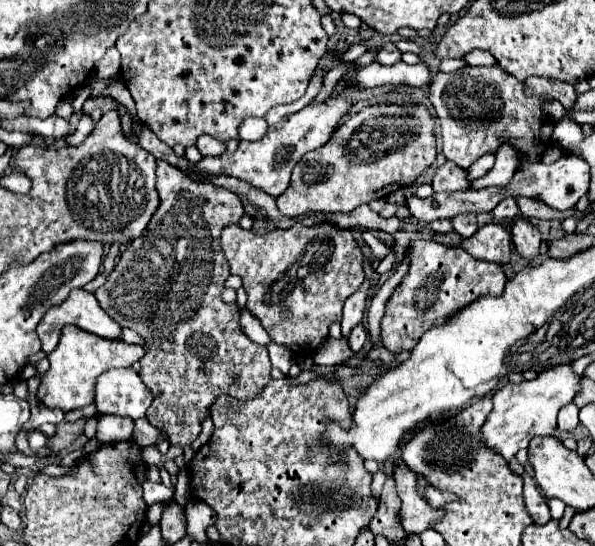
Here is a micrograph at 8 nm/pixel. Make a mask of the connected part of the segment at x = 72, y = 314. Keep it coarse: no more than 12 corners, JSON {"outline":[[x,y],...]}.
{"outline":[[72,289],[50,307],[36,333],[50,355],[64,325],[118,339],[120,325],[96,297]]}

